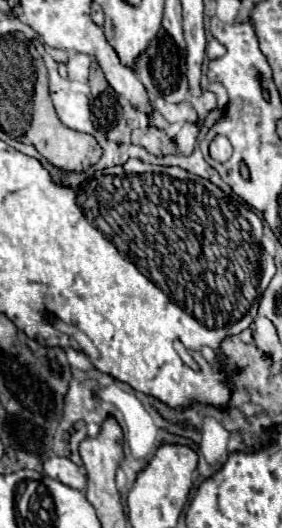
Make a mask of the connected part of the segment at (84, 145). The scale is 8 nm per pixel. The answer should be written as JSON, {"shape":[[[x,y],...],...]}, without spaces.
{"shape":[[[36,58],[36,84],[34,84],[34,98],[32,98],[32,124],[30,130],[26,132],[26,142],[34,144],[36,150],[54,166],[62,168],[62,170],[86,170],[88,166],[92,166],[100,154],[102,148],[98,146],[96,138],[84,132],[76,132],[72,128],[66,128],[64,124],[60,124],[60,118],[56,116],[54,104],[50,100],[50,92],[48,92],[48,74],[44,68],[42,58]]]}

